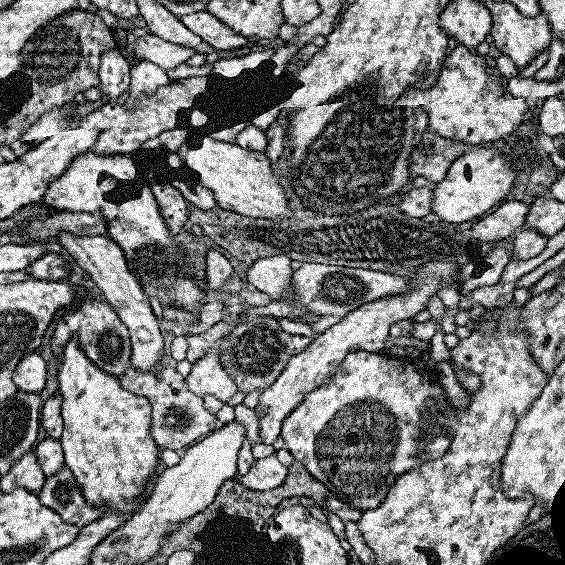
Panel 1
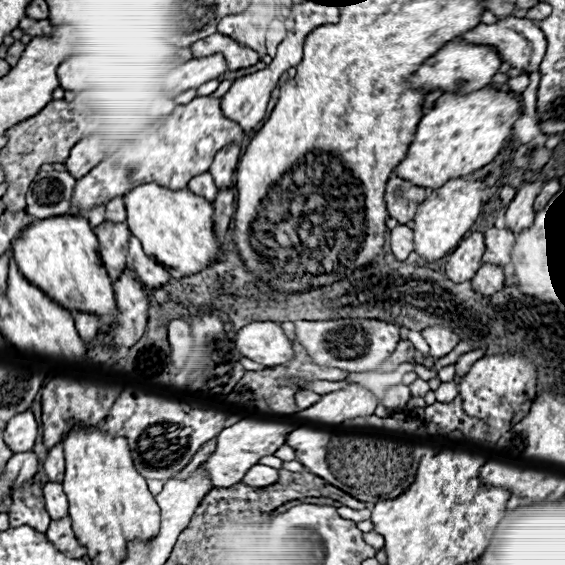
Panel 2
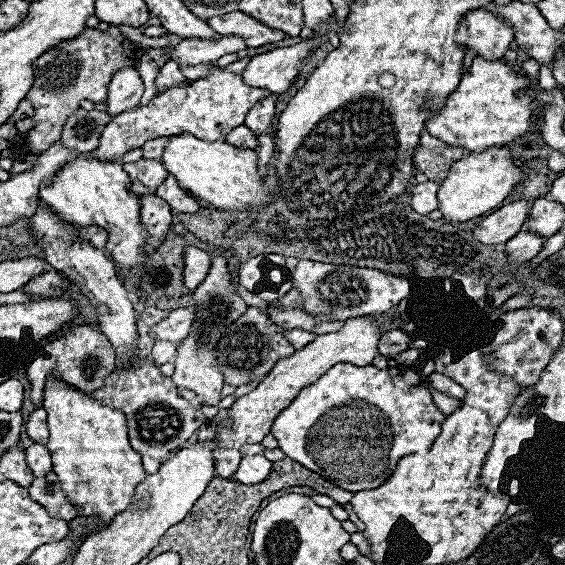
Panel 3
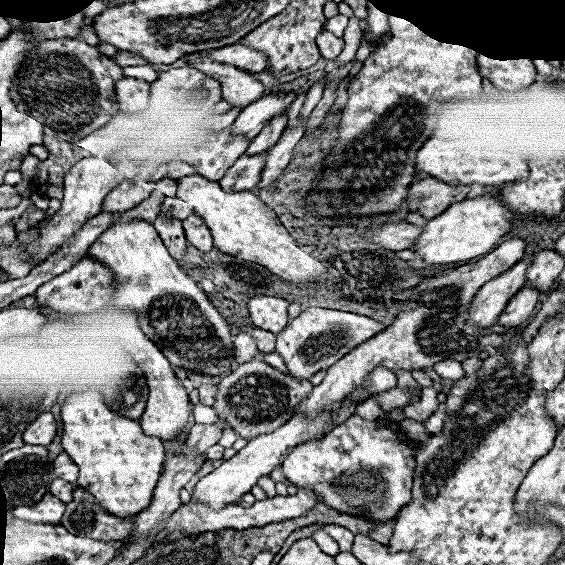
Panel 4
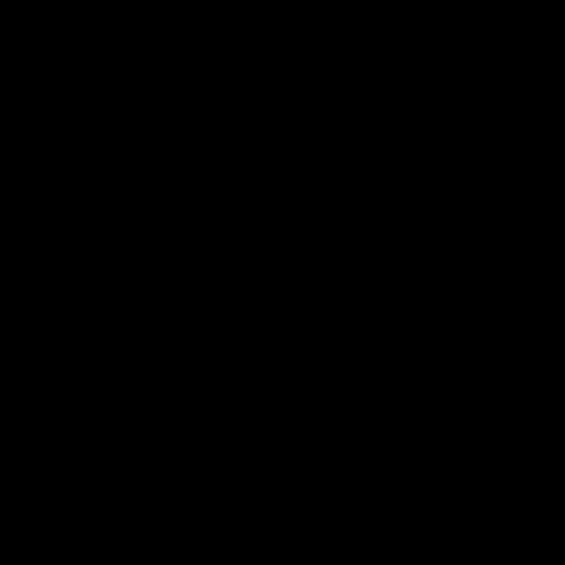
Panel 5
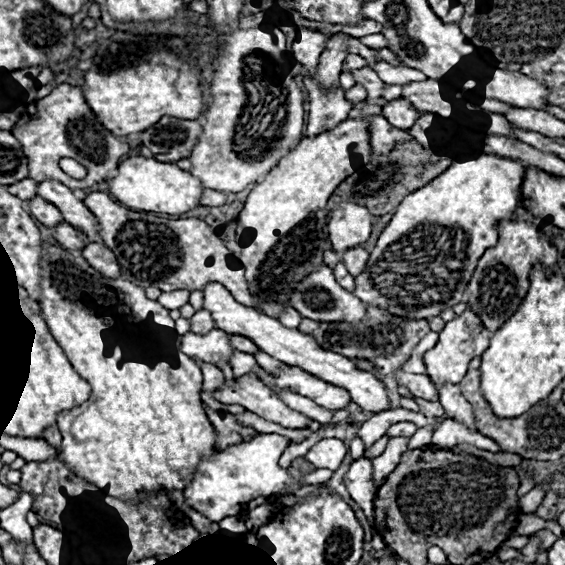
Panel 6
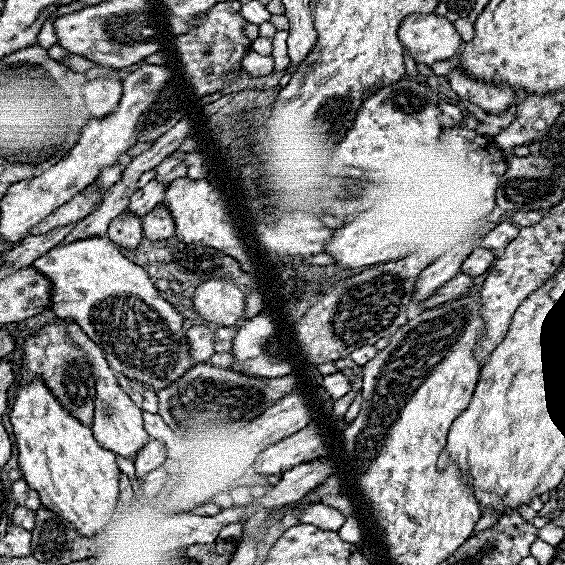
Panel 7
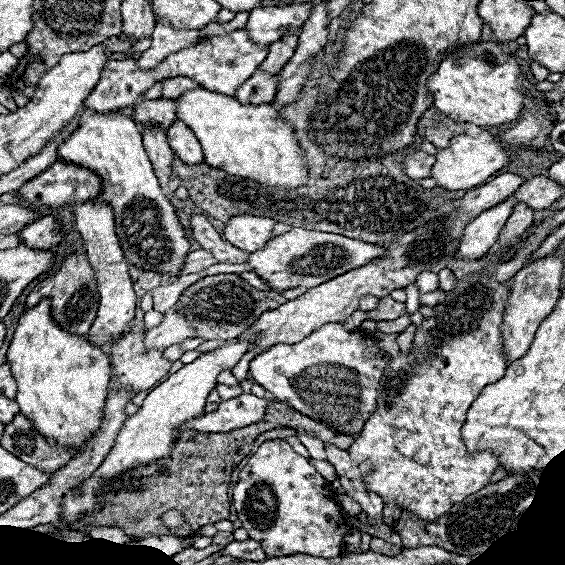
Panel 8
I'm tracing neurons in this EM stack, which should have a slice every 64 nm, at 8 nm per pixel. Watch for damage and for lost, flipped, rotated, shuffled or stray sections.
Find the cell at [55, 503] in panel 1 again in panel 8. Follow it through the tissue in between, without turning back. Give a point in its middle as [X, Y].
[24, 440]

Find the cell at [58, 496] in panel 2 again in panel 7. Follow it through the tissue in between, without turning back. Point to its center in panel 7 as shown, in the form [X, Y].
[24, 518]

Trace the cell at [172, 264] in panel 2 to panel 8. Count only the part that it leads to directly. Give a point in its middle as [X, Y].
[249, 141]

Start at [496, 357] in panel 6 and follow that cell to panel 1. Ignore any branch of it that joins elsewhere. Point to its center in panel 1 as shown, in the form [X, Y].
[107, 432]

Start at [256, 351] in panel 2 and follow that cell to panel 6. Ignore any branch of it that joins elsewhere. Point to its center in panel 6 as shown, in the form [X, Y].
[349, 225]

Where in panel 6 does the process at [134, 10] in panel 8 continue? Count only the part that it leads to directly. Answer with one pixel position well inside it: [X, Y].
[442, 4]

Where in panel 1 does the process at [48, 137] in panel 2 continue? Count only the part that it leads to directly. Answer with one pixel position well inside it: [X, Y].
[68, 56]

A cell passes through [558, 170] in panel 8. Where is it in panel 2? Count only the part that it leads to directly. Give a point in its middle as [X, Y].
[518, 213]

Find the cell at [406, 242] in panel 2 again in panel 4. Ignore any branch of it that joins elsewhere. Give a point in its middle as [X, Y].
[397, 236]

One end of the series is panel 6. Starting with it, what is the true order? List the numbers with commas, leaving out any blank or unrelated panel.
6, 7, 4, 8, 1, 3, 2

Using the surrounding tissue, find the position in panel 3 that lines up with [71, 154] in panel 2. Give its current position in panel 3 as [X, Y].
[106, 93]

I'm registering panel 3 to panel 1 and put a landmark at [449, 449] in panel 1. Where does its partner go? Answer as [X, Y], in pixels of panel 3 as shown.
[436, 442]

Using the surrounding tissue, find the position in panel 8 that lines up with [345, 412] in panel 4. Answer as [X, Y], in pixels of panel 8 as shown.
[319, 324]

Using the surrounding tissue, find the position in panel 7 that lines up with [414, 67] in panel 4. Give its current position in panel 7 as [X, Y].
[338, 67]

